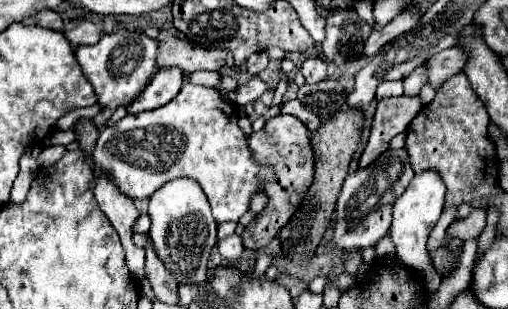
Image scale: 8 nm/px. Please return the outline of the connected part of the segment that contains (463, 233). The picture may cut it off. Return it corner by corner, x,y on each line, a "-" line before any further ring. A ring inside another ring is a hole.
472,211
466,219
454,221
454,223
450,225
450,229
446,231
446,239
458,237
458,239
468,241
472,238
480,237
480,233
484,231
484,227
486,227
484,211

